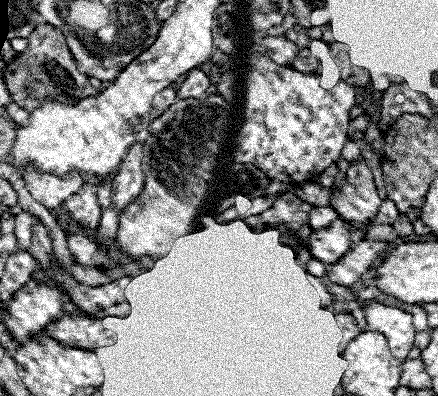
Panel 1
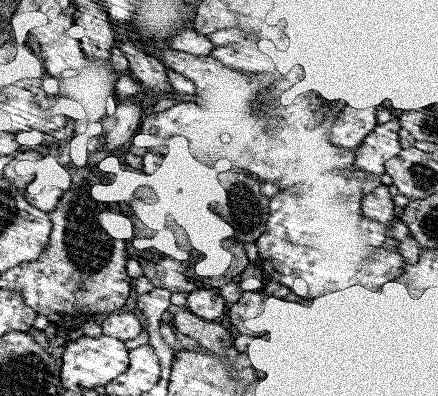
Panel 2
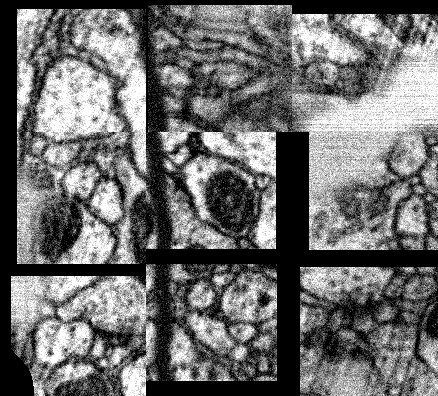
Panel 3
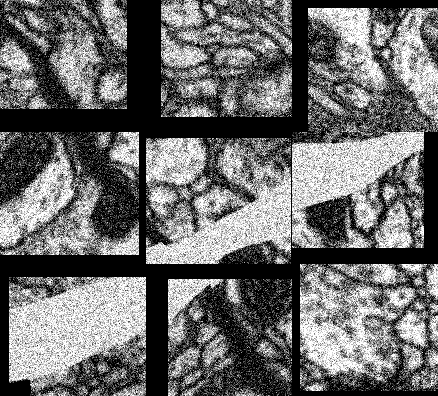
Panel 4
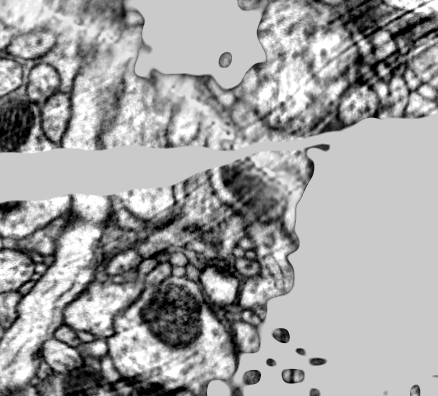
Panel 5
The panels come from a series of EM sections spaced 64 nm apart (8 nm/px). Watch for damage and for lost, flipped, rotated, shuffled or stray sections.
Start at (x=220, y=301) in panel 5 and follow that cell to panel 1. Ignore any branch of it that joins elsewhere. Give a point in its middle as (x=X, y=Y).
(x=331, y=242)

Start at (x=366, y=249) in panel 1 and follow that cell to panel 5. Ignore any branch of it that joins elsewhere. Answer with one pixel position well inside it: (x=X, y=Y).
(x=251, y=341)

